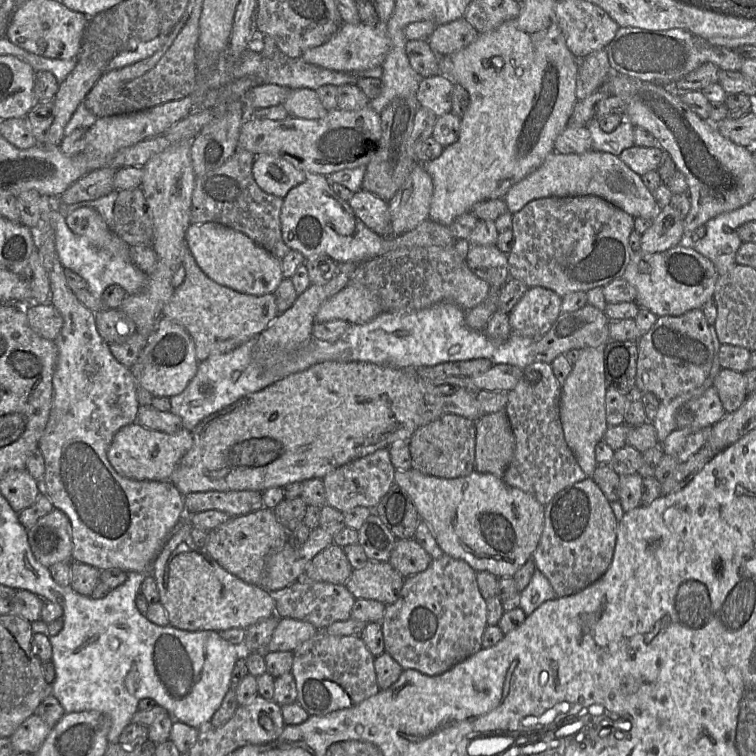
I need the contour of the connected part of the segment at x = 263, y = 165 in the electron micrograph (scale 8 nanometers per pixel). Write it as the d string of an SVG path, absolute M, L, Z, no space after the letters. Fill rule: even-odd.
M269 154L256 155L253 177L266 193L284 198L289 190L305 181L307 173L284 158Z

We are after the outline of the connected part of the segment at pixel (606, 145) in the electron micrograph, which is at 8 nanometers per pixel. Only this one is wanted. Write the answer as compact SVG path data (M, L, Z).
M592 119L586 125L592 138L592 150L608 152L619 156L621 152L634 145L635 126L623 120L612 132L605 133L599 127L598 119Z

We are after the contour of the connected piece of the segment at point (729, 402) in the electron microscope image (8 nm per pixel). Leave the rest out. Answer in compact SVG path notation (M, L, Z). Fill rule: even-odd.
M721 369L712 387L716 388L725 413L736 411L747 398L744 374L734 370Z

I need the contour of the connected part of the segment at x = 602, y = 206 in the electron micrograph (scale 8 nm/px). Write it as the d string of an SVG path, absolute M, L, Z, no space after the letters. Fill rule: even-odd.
M593 196L547 197L532 200L512 215L513 247L507 255L511 278L531 287L543 287L560 297L572 292L587 292L621 278L632 257L629 236L634 218L606 200Z

